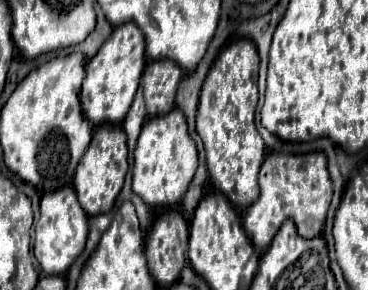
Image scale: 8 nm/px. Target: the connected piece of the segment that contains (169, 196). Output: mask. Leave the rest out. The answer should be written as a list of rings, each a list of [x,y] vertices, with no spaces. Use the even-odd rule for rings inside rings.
[[[180,108],[156,118],[148,118],[142,126],[138,146],[134,152],[134,180],[132,190],[150,206],[176,206],[198,168],[198,152],[188,134],[186,118]]]

